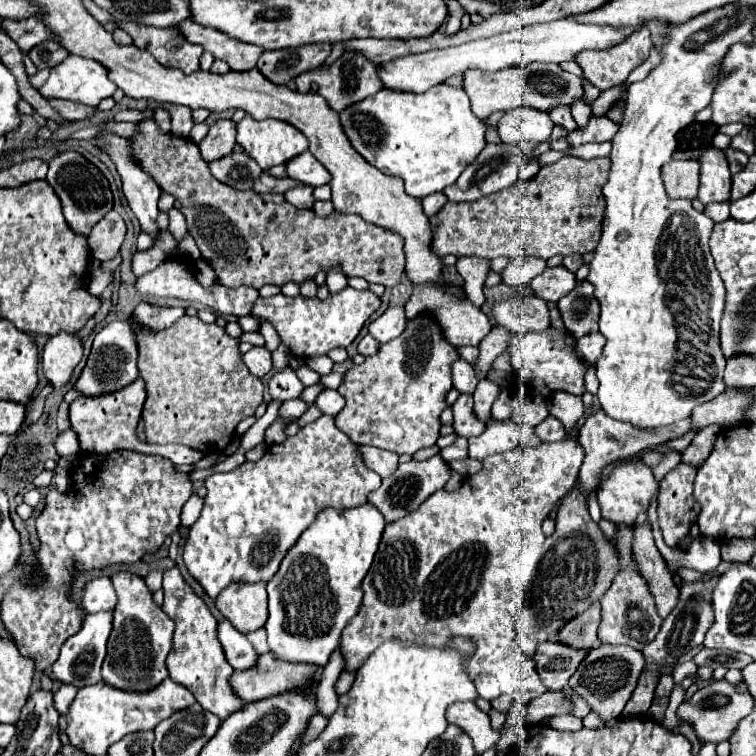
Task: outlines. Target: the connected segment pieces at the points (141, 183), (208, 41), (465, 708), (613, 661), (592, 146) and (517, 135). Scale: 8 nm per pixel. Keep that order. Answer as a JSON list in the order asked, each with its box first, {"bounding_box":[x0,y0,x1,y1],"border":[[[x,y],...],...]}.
[{"bounding_box":[96,131,160,239],"border":[[[100,131],[96,139],[106,147],[110,159],[114,161],[120,177],[122,177],[122,189],[128,199],[130,209],[140,221],[140,227],[144,233],[148,233],[152,239],[160,235],[160,229],[156,225],[158,217],[158,197],[160,197],[160,187],[144,173],[144,169],[130,157],[130,147],[124,137]]]},{"bounding_box":[176,19,262,71],"border":[[[192,19],[180,21],[176,27],[180,33],[184,33],[186,41],[192,41],[194,45],[202,45],[202,49],[210,51],[214,57],[226,61],[232,71],[250,71],[256,67],[258,57],[262,55],[262,49],[238,39],[232,39],[216,29],[208,29],[202,25],[196,25]]]},{"bounding_box":[448,701,500,755],"border":[[[462,701],[462,703],[456,703],[452,707],[448,707],[448,723],[450,725],[456,725],[460,727],[470,739],[472,739],[472,745],[474,745],[474,751],[478,755],[482,755],[484,751],[488,751],[500,737],[500,731],[494,731],[490,727],[490,719],[486,713],[482,713],[474,701]]]},{"bounding_box":[570,645,644,721],"border":[[[600,645],[596,649],[590,649],[586,659],[580,663],[578,671],[570,677],[570,687],[588,701],[592,711],[598,713],[602,721],[618,719],[636,689],[636,681],[644,669],[644,663],[644,655],[632,647]]]},{"bounding_box":[567,141,612,160],"border":[[[610,141],[604,143],[587,143],[578,147],[571,147],[567,155],[590,160],[597,157],[607,157],[610,154],[612,144]]]},{"bounding_box":[498,107,552,143],"border":[[[520,107],[506,111],[498,121],[498,135],[504,143],[544,143],[552,133],[552,119],[544,111]]]}]

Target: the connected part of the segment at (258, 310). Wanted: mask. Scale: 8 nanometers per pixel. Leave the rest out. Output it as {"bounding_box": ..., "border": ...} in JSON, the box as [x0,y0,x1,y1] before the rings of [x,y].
{"bounding_box":[252,287,380,357],"border":[[[346,287],[344,291],[330,295],[326,301],[320,299],[306,299],[306,297],[284,297],[278,293],[270,299],[258,299],[252,307],[254,317],[264,317],[272,321],[274,329],[278,331],[280,339],[290,347],[292,355],[296,357],[312,357],[312,355],[326,355],[330,349],[336,347],[348,347],[360,329],[364,327],[366,319],[380,307],[380,299],[370,291],[356,291],[352,287]]]}

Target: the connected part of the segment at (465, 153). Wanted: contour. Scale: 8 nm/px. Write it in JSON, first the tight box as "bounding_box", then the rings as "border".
{"bounding_box":[340,83,486,199],"border":[[[446,83],[420,95],[380,89],[376,95],[344,109],[340,121],[352,147],[384,175],[400,177],[406,191],[416,199],[452,185],[486,145],[486,127],[470,111],[466,91]]]}

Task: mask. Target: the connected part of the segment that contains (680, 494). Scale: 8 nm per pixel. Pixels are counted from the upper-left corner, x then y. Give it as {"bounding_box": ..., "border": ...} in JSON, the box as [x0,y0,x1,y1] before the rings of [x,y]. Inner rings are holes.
{"bounding_box":[658,463,700,547],"border":[[[680,463],[670,471],[660,487],[658,495],[658,523],[667,545],[676,547],[698,521],[700,505],[692,497],[692,485],[697,469]]]}

